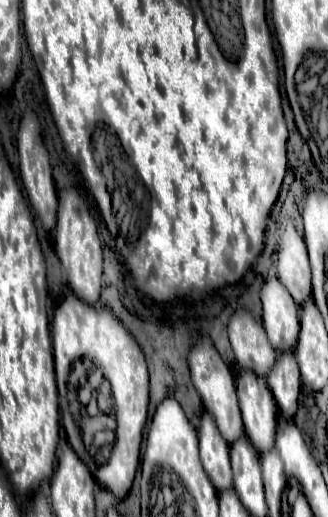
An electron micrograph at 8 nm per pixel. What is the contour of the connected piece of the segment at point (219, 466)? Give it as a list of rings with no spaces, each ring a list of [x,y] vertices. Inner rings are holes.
[[[207,413],[199,417],[199,451],[201,451],[203,469],[209,475],[213,487],[219,493],[231,489],[229,447],[227,443],[223,443],[219,431],[215,431],[215,421]]]

